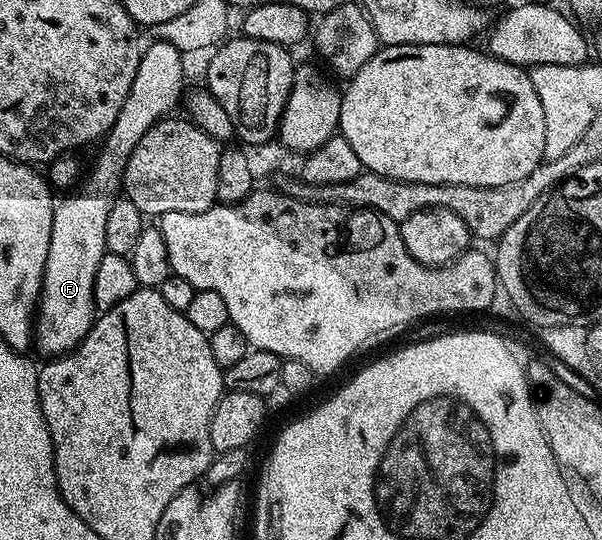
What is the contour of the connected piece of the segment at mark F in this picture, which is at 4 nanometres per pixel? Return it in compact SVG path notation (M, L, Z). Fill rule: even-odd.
M159 40L152 41L153 43L149 47L148 45L143 49L142 59L140 60L140 68L136 68L136 80L132 80L132 88L128 92L128 96L126 97L125 104L120 108L120 116L116 120L116 124L112 127L112 129L107 132L104 141L101 143L102 151L98 154L98 159L94 162L94 171L89 174L85 179L86 182L86 190L79 189L77 192L79 194L71 193L69 196L71 198L66 198L57 203L54 207L54 219L52 220L52 240L48 244L48 260L44 264L44 276L42 277L42 296L38 300L38 304L36 307L36 321L34 323L34 336L32 339L33 345L38 346L38 350L42 354L46 354L45 356L61 356L64 354L69 354L71 350L76 349L79 344L82 343L86 338L87 332L90 331L90 327L94 325L94 320L96 317L96 311L94 309L94 293L92 292L92 284L96 280L96 268L100 268L100 260L106 254L106 245L104 244L104 228L106 227L108 221L108 212L110 211L110 204L112 199L119 193L121 184L122 184L122 173L126 170L126 161L128 160L128 156L132 156L132 152L136 148L136 144L140 144L140 140L144 136L144 132L148 132L148 128L152 128L156 123L162 121L163 118L167 117L171 113L170 110L174 105L181 103L184 98L184 89L182 90L182 85L186 82L186 70L182 67L182 60L184 60L184 54L178 51L172 44L168 42L163 42Z

